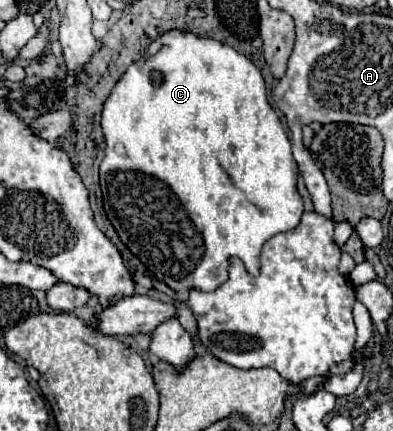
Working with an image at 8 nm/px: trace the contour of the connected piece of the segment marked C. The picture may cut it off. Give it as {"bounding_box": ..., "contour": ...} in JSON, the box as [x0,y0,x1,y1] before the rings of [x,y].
{"bounding_box":[99,29,303,291],"contour":[[[171,29],[163,35],[159,35],[147,49],[145,57],[131,63],[127,71],[121,75],[121,79],[111,89],[111,95],[107,97],[103,105],[103,117],[101,127],[105,135],[105,157],[99,165],[99,183],[103,191],[103,209],[107,213],[107,219],[111,221],[113,229],[117,231],[121,243],[161,281],[165,281],[173,291],[215,291],[221,283],[227,281],[229,271],[229,259],[239,257],[249,271],[249,275],[259,275],[259,255],[263,243],[281,233],[291,231],[299,225],[301,213],[303,213],[303,201],[297,193],[297,163],[291,155],[291,143],[287,139],[287,133],[273,111],[273,107],[267,101],[267,87],[263,81],[261,71],[249,61],[243,53],[235,51],[233,47],[219,43],[211,37],[197,37],[191,31]]]}

